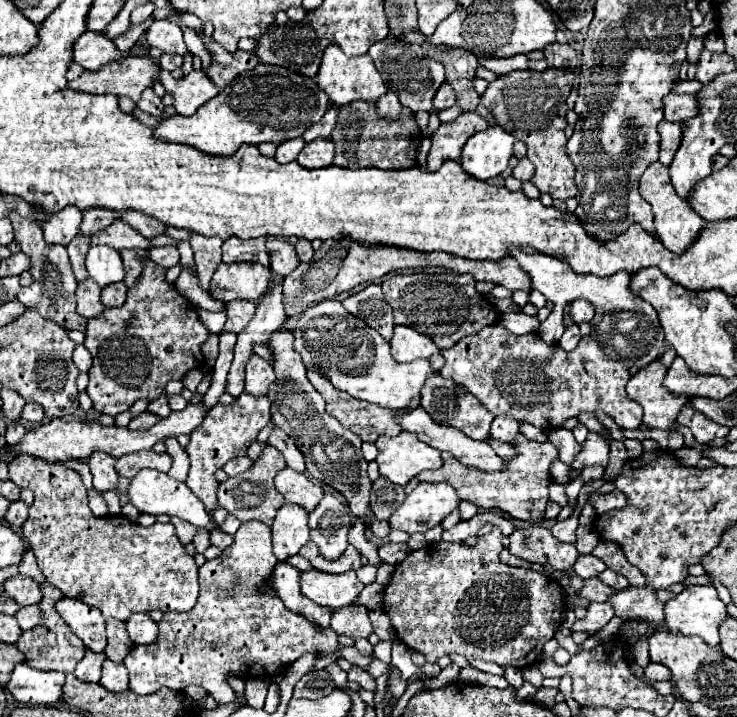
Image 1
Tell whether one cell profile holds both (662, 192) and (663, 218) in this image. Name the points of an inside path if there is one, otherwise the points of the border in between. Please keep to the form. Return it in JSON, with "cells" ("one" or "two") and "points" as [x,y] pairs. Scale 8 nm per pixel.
{"cells":"one","points":[[661,205]]}

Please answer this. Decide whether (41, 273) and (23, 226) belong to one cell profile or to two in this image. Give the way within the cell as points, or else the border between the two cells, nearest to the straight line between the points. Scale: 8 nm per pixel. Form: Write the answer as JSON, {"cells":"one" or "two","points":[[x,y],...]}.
{"cells":"one","points":[[34,249]]}

